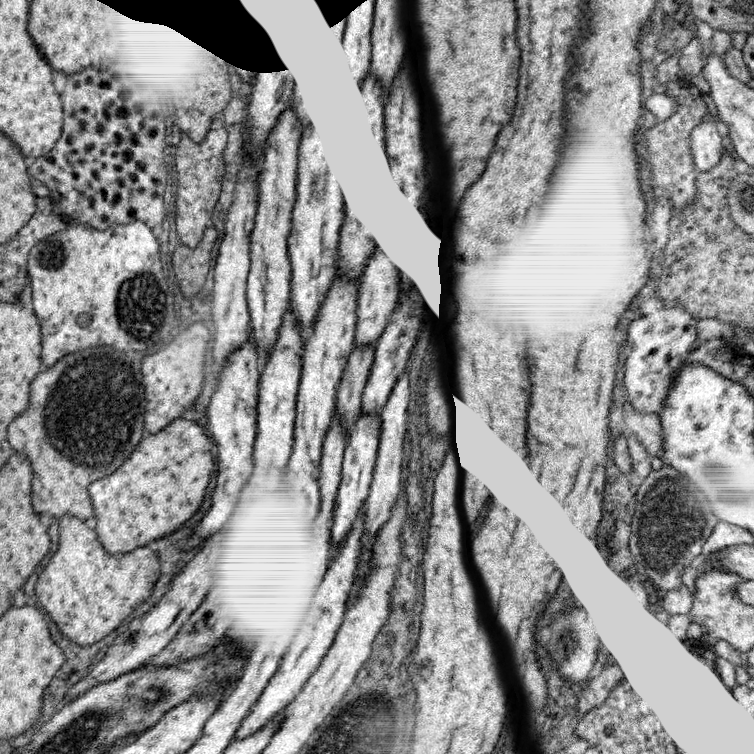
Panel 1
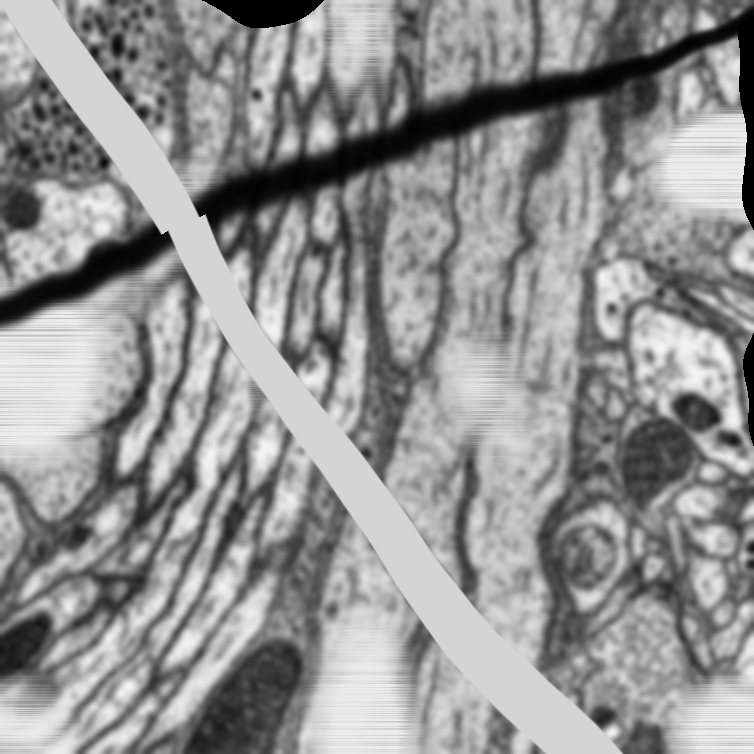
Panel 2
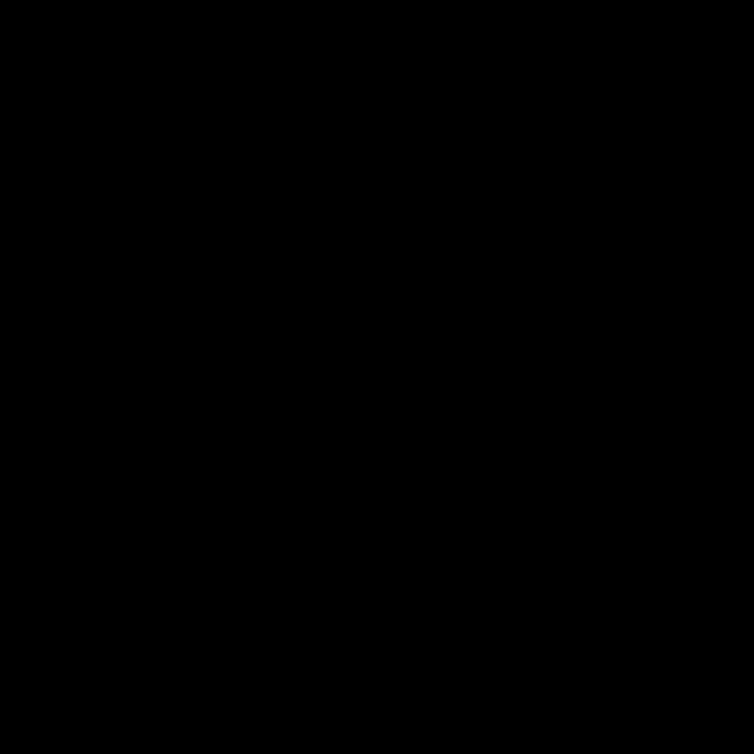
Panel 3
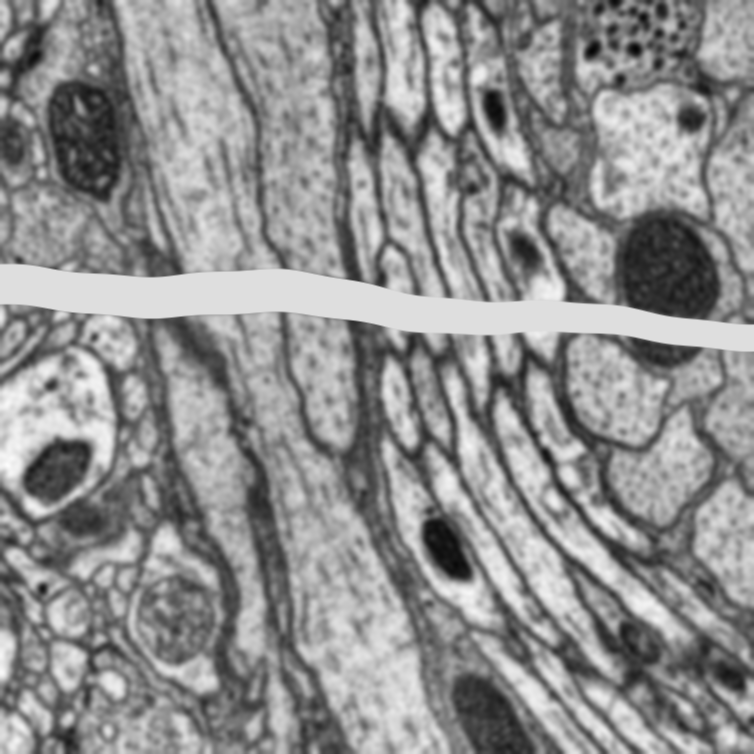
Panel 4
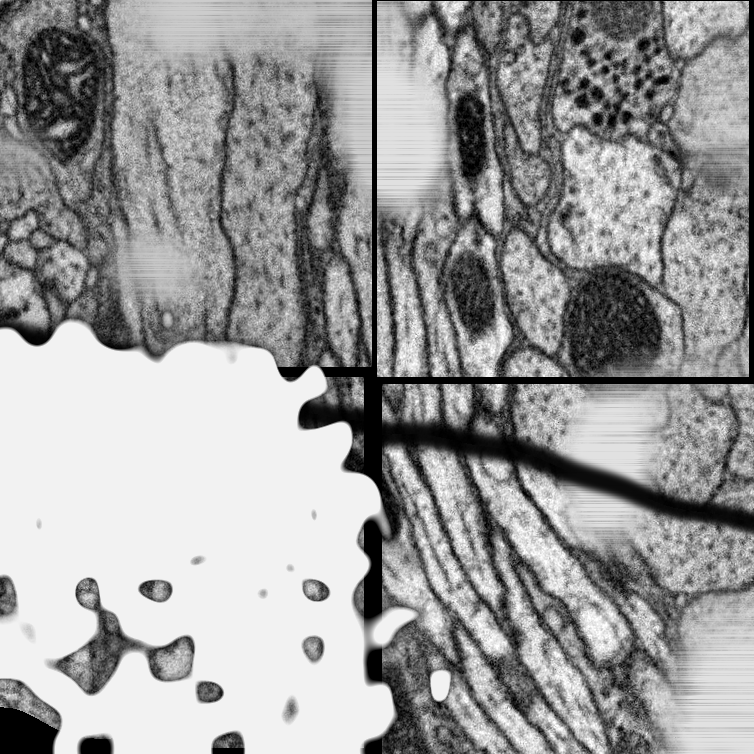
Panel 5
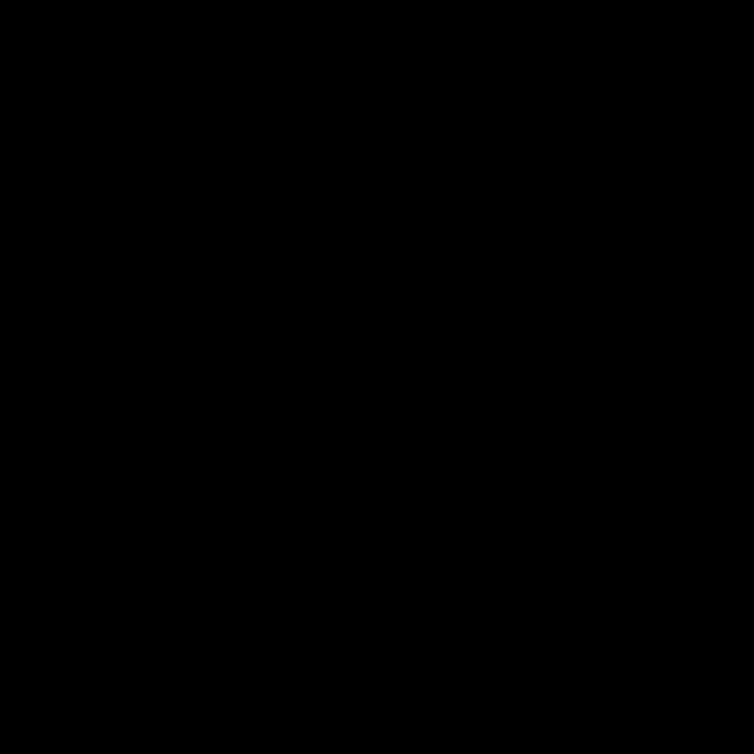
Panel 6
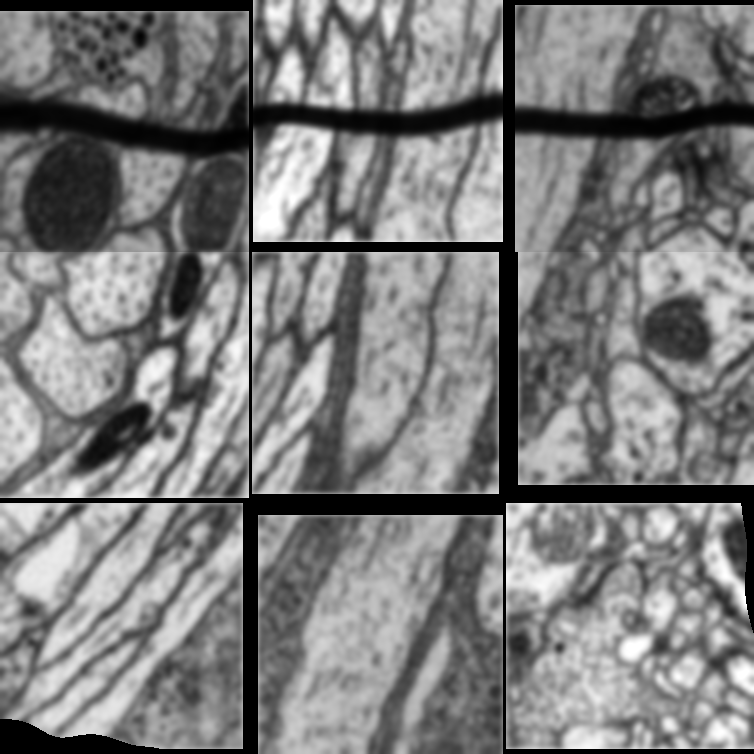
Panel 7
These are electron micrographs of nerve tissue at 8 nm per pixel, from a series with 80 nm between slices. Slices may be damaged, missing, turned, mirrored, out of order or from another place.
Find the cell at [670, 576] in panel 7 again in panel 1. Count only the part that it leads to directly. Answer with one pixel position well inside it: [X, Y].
[725, 618]

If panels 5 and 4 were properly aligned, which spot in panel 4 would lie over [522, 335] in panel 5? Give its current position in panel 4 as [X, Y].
[578, 286]

